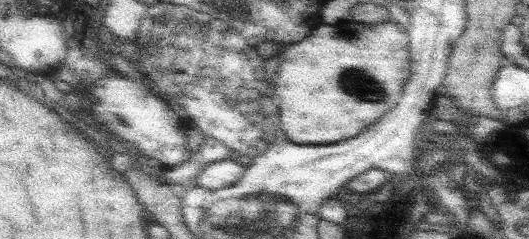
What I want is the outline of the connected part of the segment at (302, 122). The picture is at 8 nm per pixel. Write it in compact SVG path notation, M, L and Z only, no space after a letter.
M389 19L382 23L374 25L358 24L353 27L349 33L345 33L343 28L337 25L328 25L323 22L315 24L315 30L312 30L303 40L292 43L287 49L280 54L280 65L278 70L278 78L273 85L273 93L278 99L278 107L280 108L279 124L285 131L285 134L300 145L330 145L336 142L346 141L361 134L368 126L375 124L386 112L389 112L402 97L405 83L409 81L410 74L410 50L409 50L409 33L403 25L400 25L395 19Z

